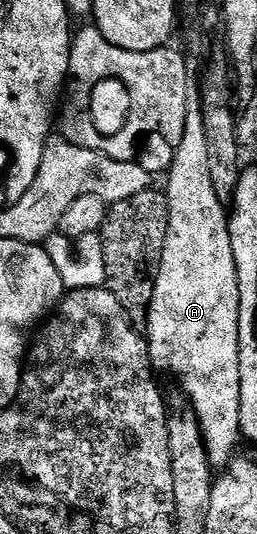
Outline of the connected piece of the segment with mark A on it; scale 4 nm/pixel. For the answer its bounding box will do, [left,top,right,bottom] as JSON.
[145,92,241,468]

